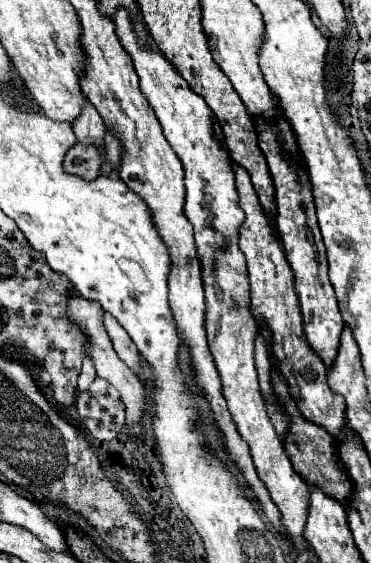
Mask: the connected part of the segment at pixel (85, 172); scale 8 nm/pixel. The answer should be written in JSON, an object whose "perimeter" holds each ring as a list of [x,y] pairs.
{"perimeter":[[[75,144],[63,160],[65,172],[83,176],[85,180],[95,180],[99,176],[99,166],[101,166],[101,154],[97,146],[83,146]]]}

